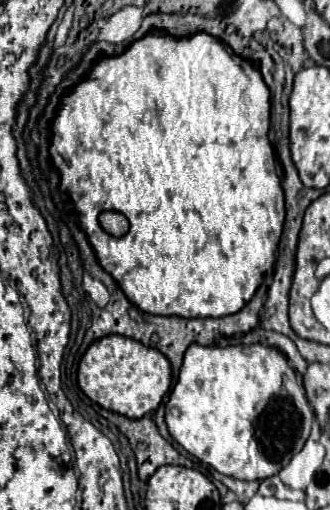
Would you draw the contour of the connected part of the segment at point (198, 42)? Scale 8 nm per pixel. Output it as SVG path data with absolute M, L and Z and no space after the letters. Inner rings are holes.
M152 31L140 41L134 41L122 55L100 59L88 79L84 79L70 95L62 99L60 111L52 123L52 147L50 155L62 177L62 189L70 193L76 211L80 213L80 225L88 235L90 245L100 265L118 281L126 297L142 311L152 315L176 315L176 317L224 317L238 313L262 285L264 275L272 273L278 241L284 227L284 191L280 177L276 175L276 159L268 141L270 127L270 93L262 81L262 75L250 61L234 57L226 45L214 41L206 33L174 39L166 33ZM104 211L118 211L130 221L130 231L122 237L114 237L102 229L98 217Z

